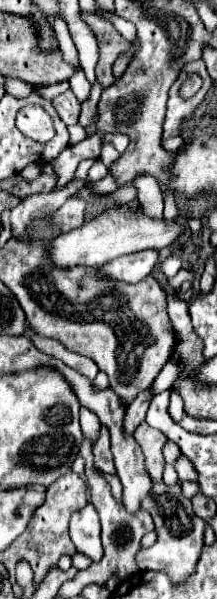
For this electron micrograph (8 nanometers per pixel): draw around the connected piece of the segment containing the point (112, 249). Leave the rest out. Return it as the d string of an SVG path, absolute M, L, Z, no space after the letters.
M137 201L127 203L125 207L115 207L111 211L105 211L103 215L97 215L89 221L85 221L79 229L73 229L65 235L59 235L53 239L51 245L51 257L59 267L75 267L75 265L105 265L107 261L137 253L143 249L163 249L173 245L187 229L187 217L179 213L175 219L155 219L149 217L143 207Z

